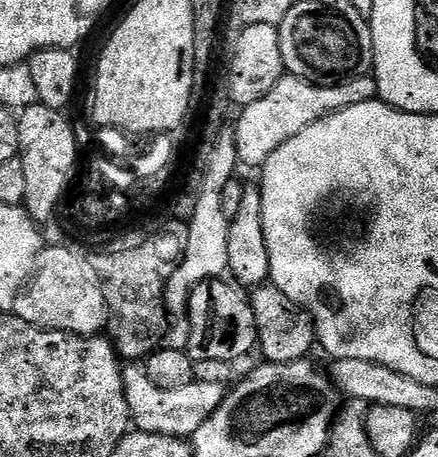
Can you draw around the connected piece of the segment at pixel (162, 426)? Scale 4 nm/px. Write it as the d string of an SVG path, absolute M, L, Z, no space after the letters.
M137 363L124 366L125 398L132 424L142 433L158 433L168 437L192 438L195 431L203 425L213 412L223 403L226 386L219 383L199 383L192 381L187 387L176 391L163 391L147 379L144 368Z

